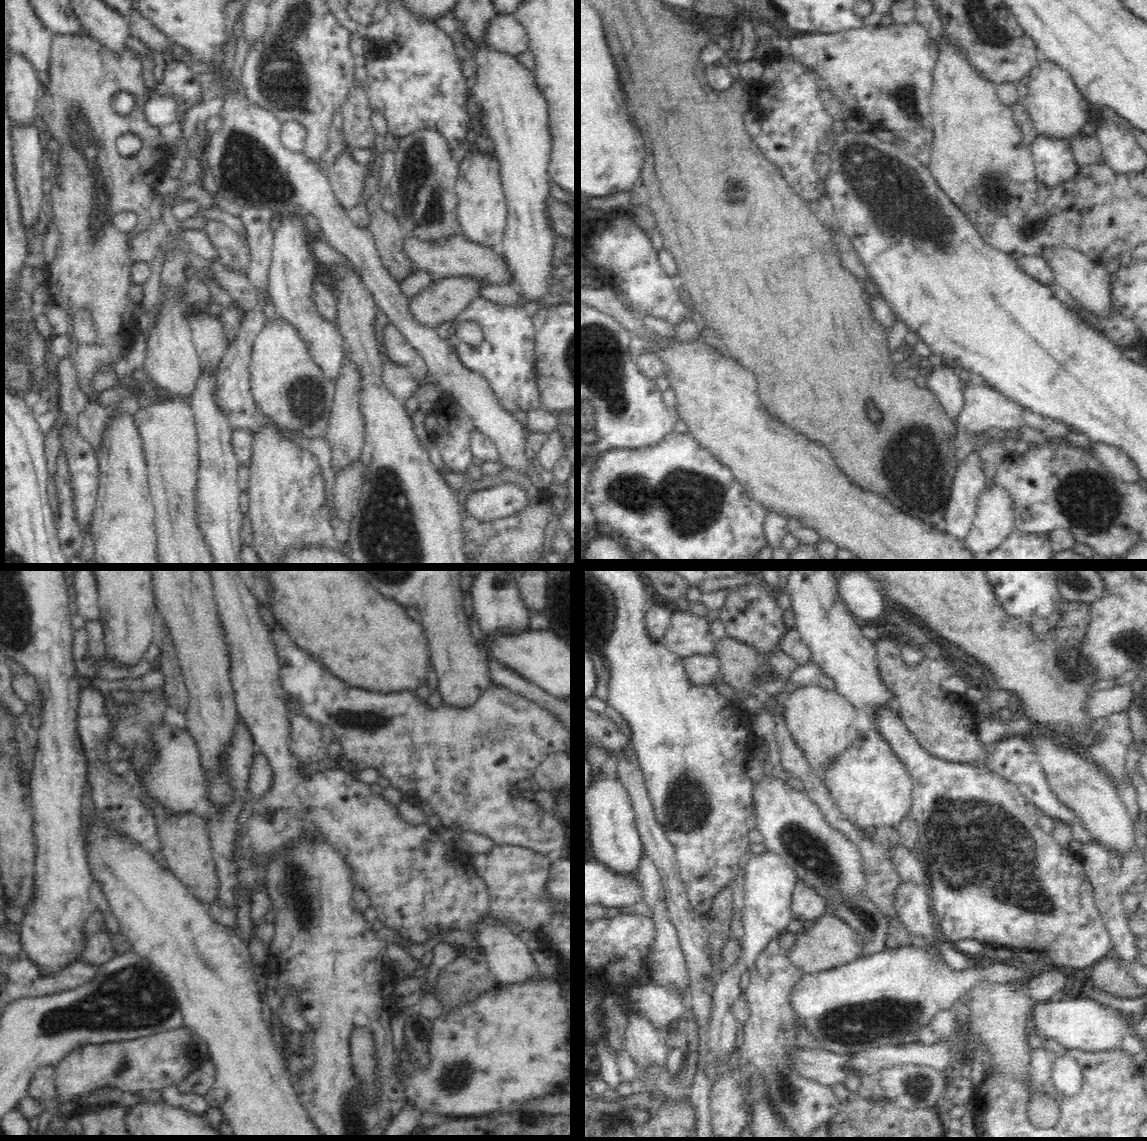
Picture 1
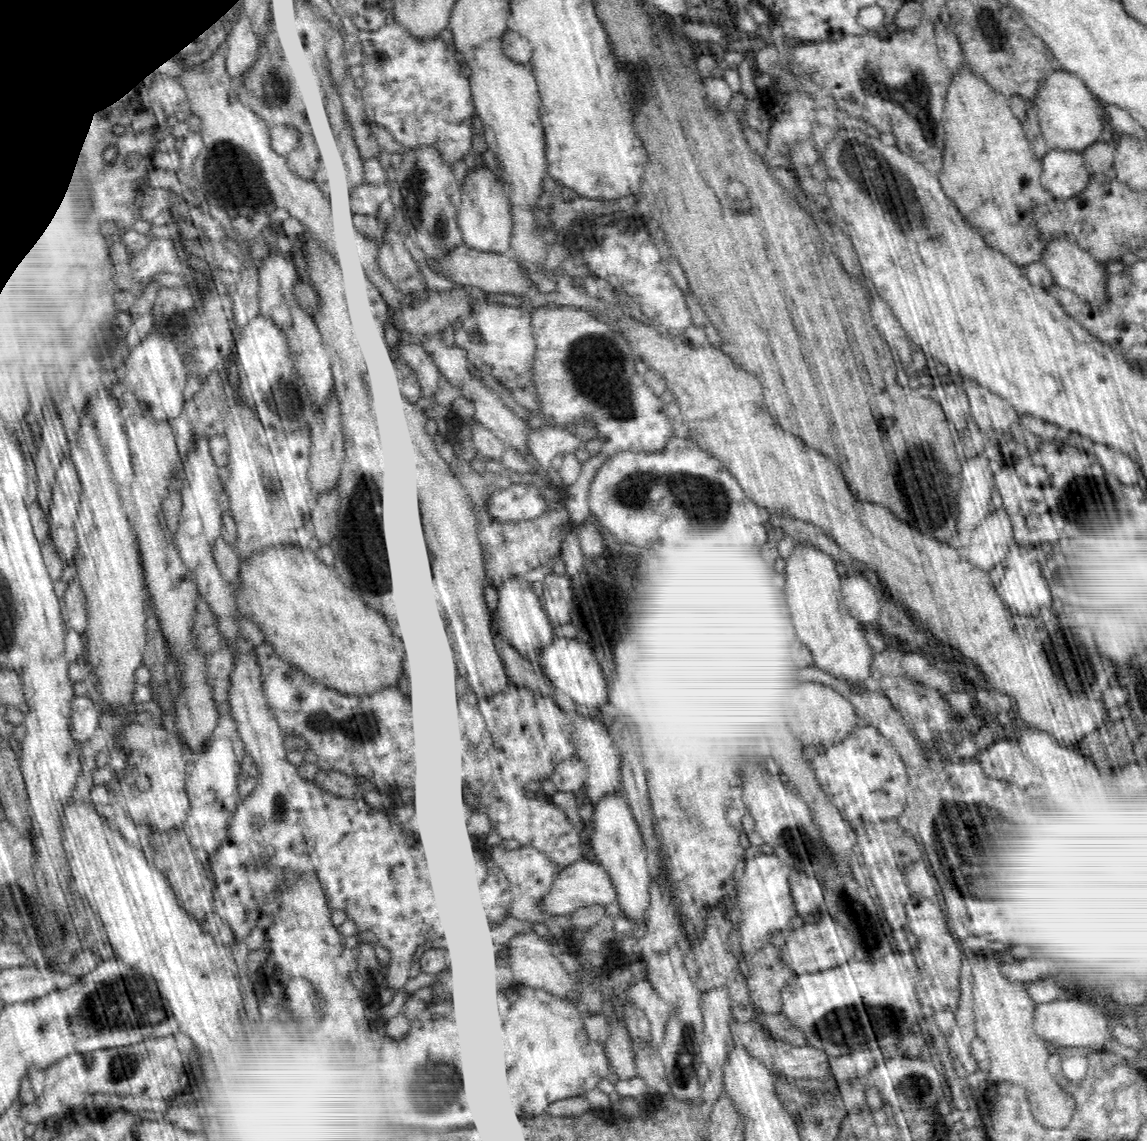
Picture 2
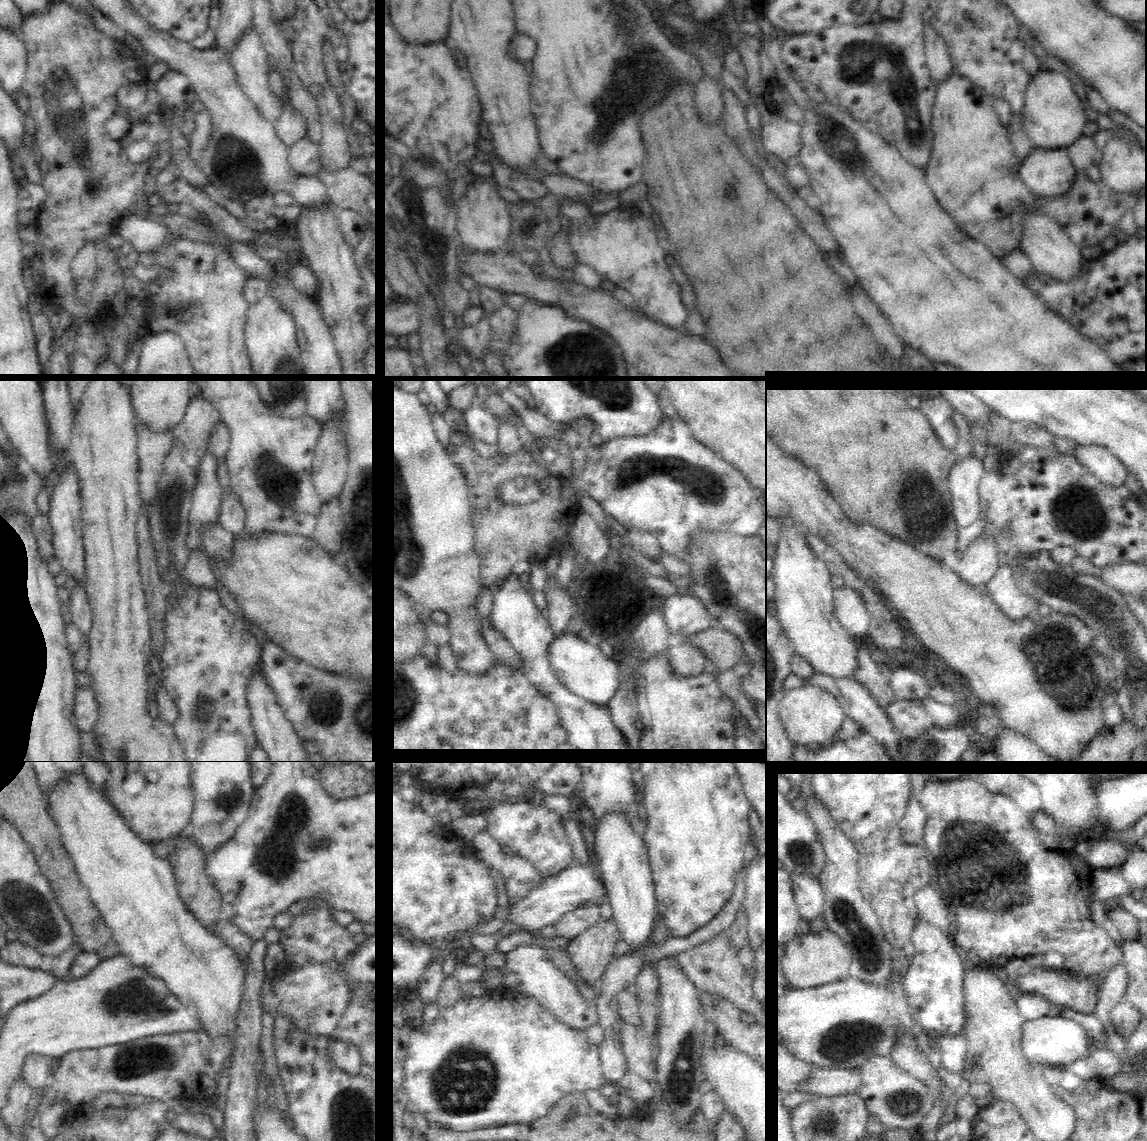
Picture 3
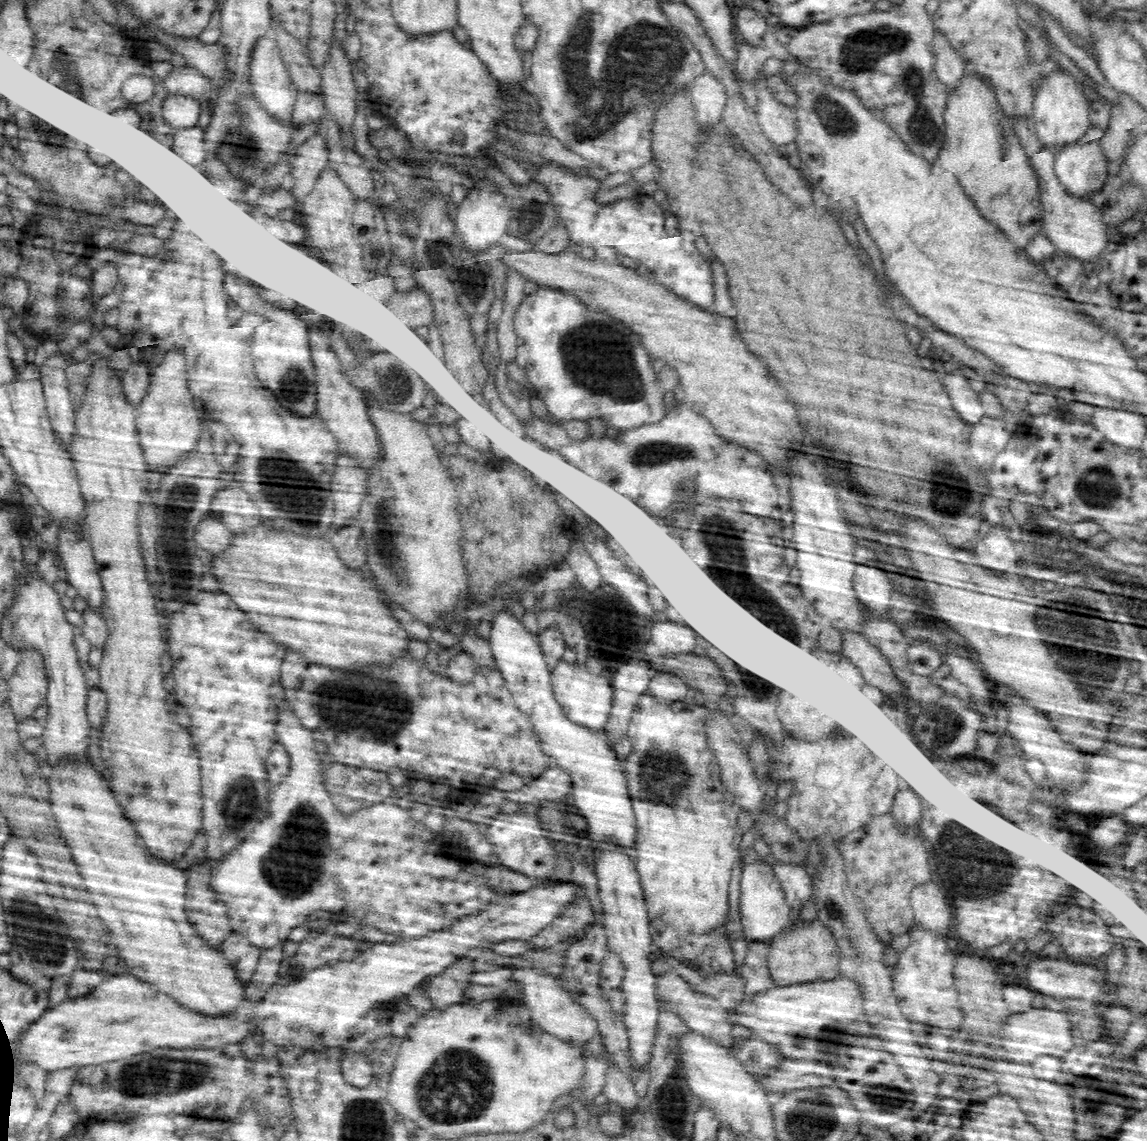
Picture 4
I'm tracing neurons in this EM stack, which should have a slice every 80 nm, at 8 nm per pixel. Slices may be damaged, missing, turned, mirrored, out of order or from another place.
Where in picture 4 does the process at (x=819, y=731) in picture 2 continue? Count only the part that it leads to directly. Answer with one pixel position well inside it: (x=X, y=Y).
(x=811, y=713)

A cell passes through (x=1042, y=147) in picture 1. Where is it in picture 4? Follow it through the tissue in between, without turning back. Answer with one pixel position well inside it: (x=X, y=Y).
(x=1082, y=169)

